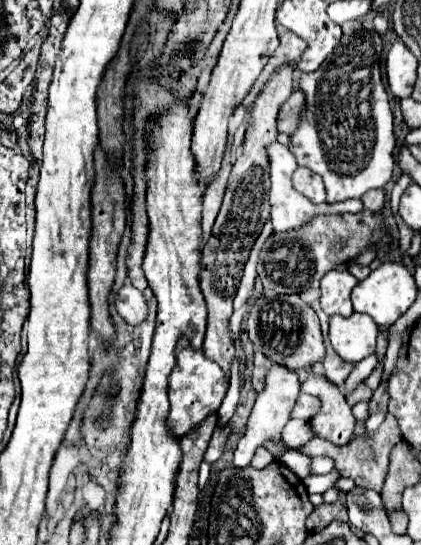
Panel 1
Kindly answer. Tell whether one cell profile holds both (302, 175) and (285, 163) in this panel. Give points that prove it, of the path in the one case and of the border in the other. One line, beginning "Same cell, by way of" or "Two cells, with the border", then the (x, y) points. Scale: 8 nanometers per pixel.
Two cells, with the border (299, 166), (293, 174), (293, 188), (296, 188), (297, 192), (308, 197), (312, 203), (320, 204), (327, 202)

